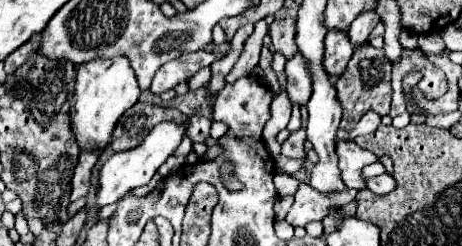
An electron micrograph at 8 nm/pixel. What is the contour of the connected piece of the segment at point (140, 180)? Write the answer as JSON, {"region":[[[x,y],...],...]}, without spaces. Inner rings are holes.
{"region":[[[166,121],[166,123],[156,125],[138,147],[134,147],[130,151],[124,151],[124,153],[114,153],[100,169],[98,191],[96,191],[96,209],[102,209],[110,203],[120,201],[126,193],[130,193],[136,187],[148,185],[148,181],[158,171],[158,167],[168,159],[168,155],[172,155],[176,151],[184,133],[186,133],[186,125],[176,125],[176,123]]]}

